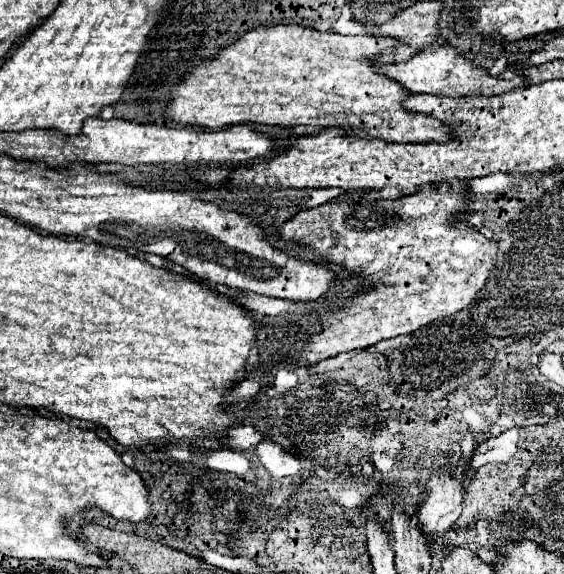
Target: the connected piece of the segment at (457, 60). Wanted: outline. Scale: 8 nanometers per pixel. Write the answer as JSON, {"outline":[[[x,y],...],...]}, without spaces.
{"outline":[[[450,45],[426,47],[424,51],[416,53],[406,63],[392,63],[392,65],[376,67],[376,69],[380,73],[388,75],[390,79],[402,83],[404,89],[410,93],[430,93],[430,95],[446,95],[446,97],[462,97],[462,95],[476,95],[476,93],[496,95],[496,93],[504,93],[504,91],[512,91],[516,87],[522,87],[522,83],[528,83],[520,75],[510,81],[492,77],[484,67],[476,65],[470,57],[460,55],[458,49],[454,49]]]}

